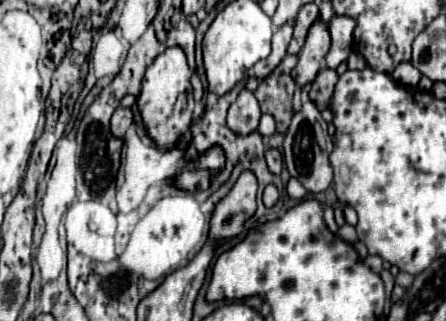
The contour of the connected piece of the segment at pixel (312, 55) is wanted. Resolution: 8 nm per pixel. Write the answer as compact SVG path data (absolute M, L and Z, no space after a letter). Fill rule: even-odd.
M317 19L309 29L307 41L299 53L299 63L293 69L293 77L297 85L307 85L315 79L315 75L325 67L325 57L329 49L331 49L329 23Z

